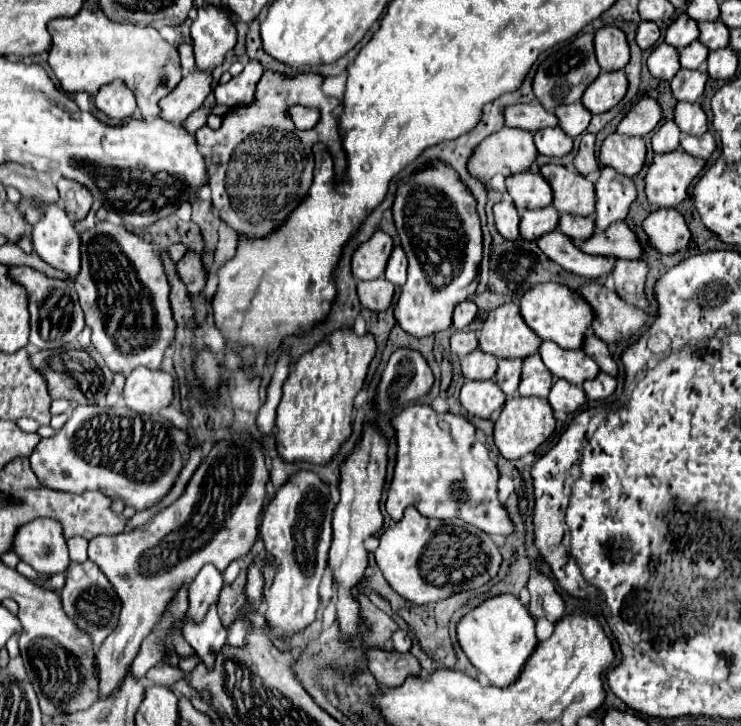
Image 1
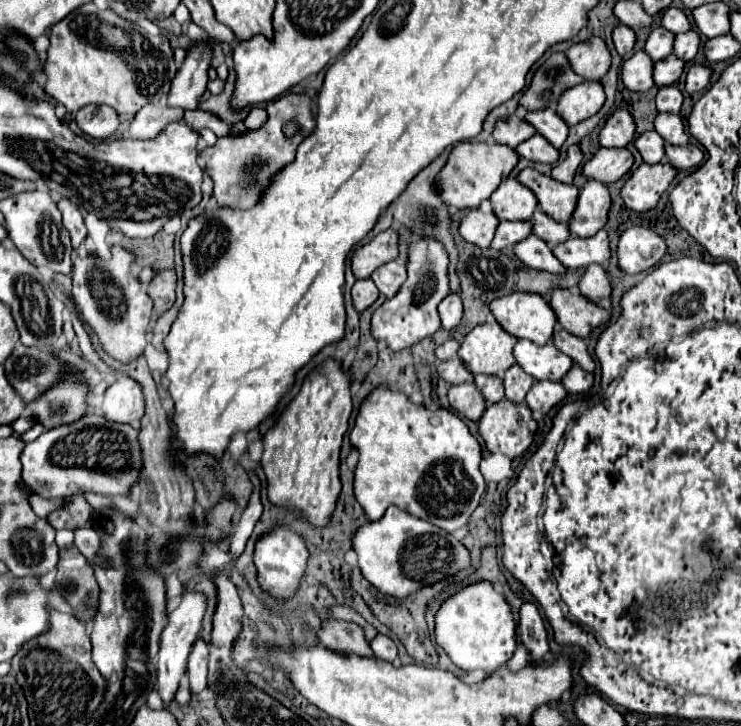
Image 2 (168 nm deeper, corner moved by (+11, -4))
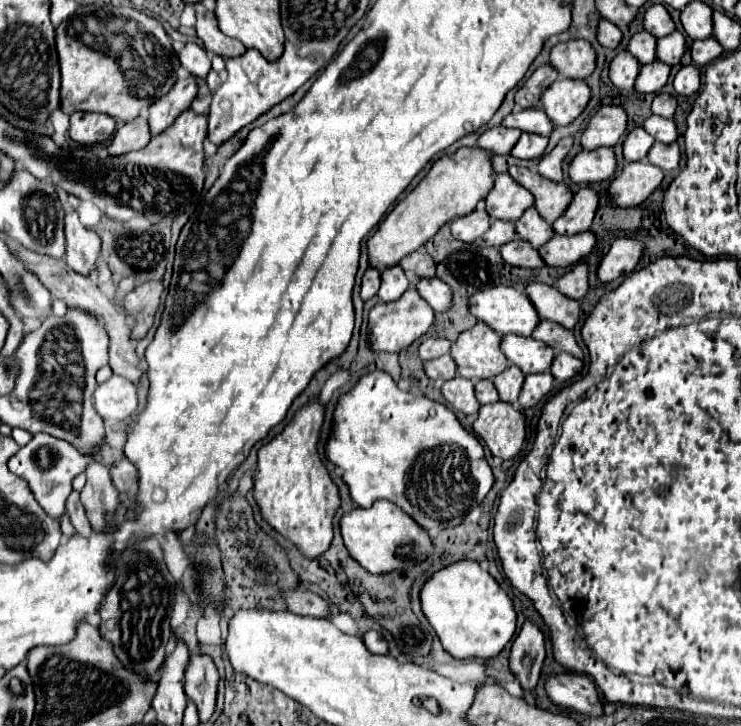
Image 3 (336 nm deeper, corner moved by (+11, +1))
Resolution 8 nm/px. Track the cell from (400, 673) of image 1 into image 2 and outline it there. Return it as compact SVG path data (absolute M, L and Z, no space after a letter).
M323 619L317 631L319 643L339 653L355 653L361 657L373 657L369 643L363 637L363 629L349 621L339 619Z

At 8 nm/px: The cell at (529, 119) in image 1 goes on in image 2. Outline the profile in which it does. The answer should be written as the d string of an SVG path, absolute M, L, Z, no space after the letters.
M507 117L497 121L495 131L493 131L493 139L501 145L509 145L511 149L515 149L519 143L527 141L529 137L533 137L537 131L531 125L525 125L523 119L519 117Z

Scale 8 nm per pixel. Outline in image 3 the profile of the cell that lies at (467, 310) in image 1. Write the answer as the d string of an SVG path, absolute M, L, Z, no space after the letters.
M421 278L419 284L417 284L417 290L429 302L429 306L435 312L447 312L449 310L449 304L451 304L451 298L453 298L453 290L443 280L439 280L439 278L433 278L433 280Z

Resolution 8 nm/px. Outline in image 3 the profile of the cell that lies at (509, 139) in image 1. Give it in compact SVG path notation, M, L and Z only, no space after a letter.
M471 146L471 148L459 148L453 154L441 156L429 170L429 174L417 184L417 188L401 200L387 218L379 224L377 232L367 240L367 256L369 266L363 278L361 278L361 300L367 302L371 296L379 290L379 270L377 268L389 268L393 264L399 264L401 258L407 254L419 250L445 222L451 222L459 216L467 216L475 210L477 202L489 194L489 188L493 188L493 162L491 152L485 152L483 148Z

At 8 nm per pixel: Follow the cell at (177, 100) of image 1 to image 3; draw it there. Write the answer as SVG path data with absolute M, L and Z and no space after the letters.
M137 116L135 120L119 126L109 144L109 154L119 156L131 150L141 150L149 140L149 124L145 124L145 116Z

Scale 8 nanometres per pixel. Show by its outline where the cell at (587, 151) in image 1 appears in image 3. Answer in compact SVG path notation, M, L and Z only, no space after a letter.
M571 136L569 138L563 138L553 148L553 152L549 152L549 154L545 154L541 158L541 162L539 162L539 174L545 176L545 178L549 178L549 180L561 182L563 180L563 160L569 154L571 146L573 146L573 138Z

